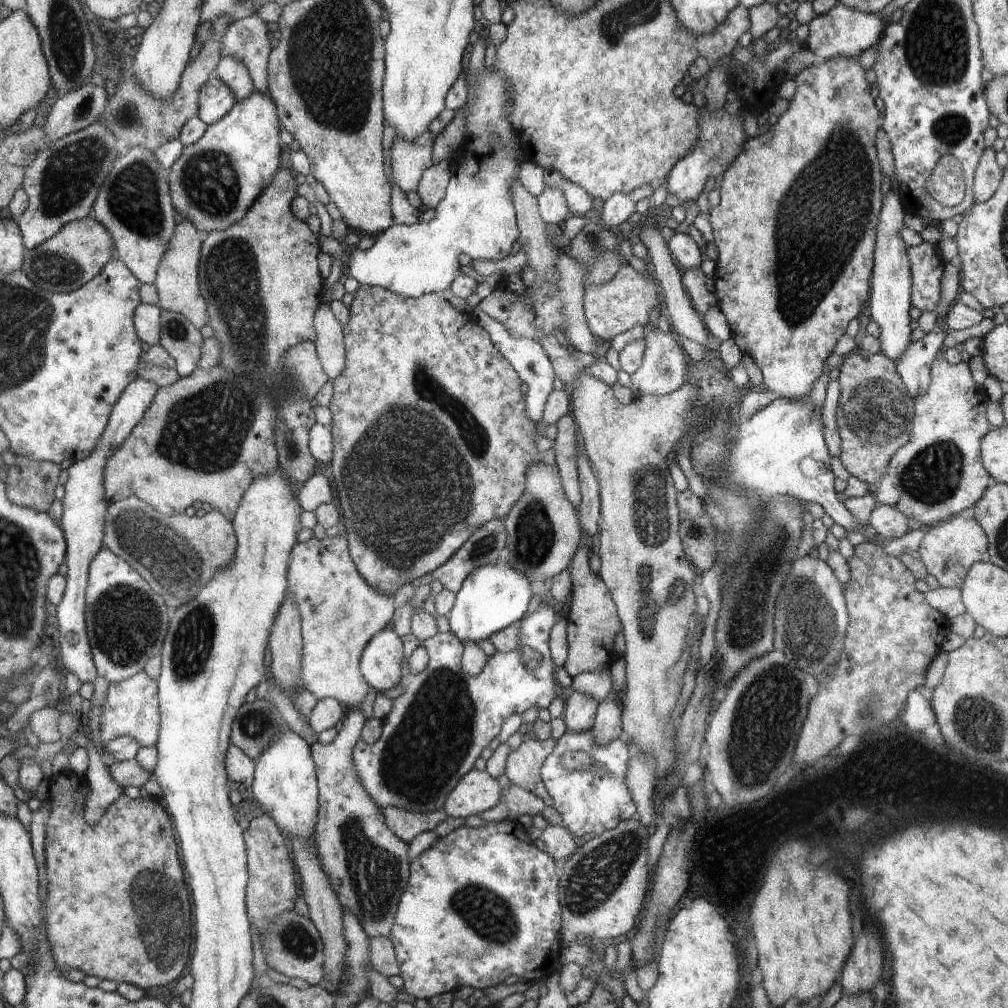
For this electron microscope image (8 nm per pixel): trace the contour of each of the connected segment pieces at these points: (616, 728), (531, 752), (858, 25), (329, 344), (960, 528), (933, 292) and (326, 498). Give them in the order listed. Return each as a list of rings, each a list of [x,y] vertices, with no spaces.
[[[614,690],[597,706],[592,732],[595,734],[595,741],[600,746],[618,739],[618,736],[622,734],[622,711],[622,702],[617,699]]]
[[[528,735],[516,750],[509,752],[505,762],[505,774],[511,784],[529,790],[549,806],[553,800],[544,786],[540,769],[556,743],[552,739],[541,741]]]
[[[839,2],[832,10],[823,15],[816,15],[807,24],[809,35],[805,40],[805,47],[824,61],[836,57],[858,58],[861,52],[880,41],[883,30],[886,28],[882,24],[881,12],[878,14],[863,13]]]
[[[324,298],[316,309],[313,327],[317,336],[313,342],[316,354],[328,378],[335,380],[345,367],[343,326],[336,320]]]
[[[961,515],[951,516],[947,521],[933,526],[922,539],[919,559],[928,574],[938,580],[941,587],[962,588],[969,568],[974,563],[988,560],[988,537],[976,519]]]
[[[922,241],[922,244],[918,246],[908,247],[906,252],[909,258],[913,282],[911,288],[911,306],[915,306],[921,311],[932,312],[936,310],[941,299],[941,276],[945,267],[938,246]]]
[[[313,474],[297,492],[297,502],[302,510],[314,512],[321,504],[334,503],[334,483],[328,474]]]

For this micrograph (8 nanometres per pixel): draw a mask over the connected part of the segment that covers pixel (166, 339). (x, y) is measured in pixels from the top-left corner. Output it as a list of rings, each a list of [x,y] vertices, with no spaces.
[[[161,310],[160,320],[159,345],[174,357],[180,378],[191,375],[197,369],[200,358],[203,341],[200,330],[177,312]]]

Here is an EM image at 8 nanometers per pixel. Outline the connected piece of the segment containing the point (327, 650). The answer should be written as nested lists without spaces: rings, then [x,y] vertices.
[[[343,531],[333,538],[318,540],[312,537],[293,546],[287,570],[287,590],[297,604],[301,616],[303,655],[301,658],[301,688],[313,694],[316,700],[336,699],[346,710],[360,710],[370,685],[364,680],[359,664],[366,645],[385,629],[397,609],[394,595],[374,590],[362,578],[349,553],[349,544]]]

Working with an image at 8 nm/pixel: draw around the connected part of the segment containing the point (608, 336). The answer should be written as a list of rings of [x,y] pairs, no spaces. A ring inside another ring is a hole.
[[[624,264],[615,274],[615,277],[600,286],[587,286],[583,290],[583,309],[590,332],[602,341],[612,341],[621,332],[626,332],[637,324],[646,326],[648,314],[652,308],[663,308],[660,288],[651,269],[648,274],[636,272],[632,265]]]

